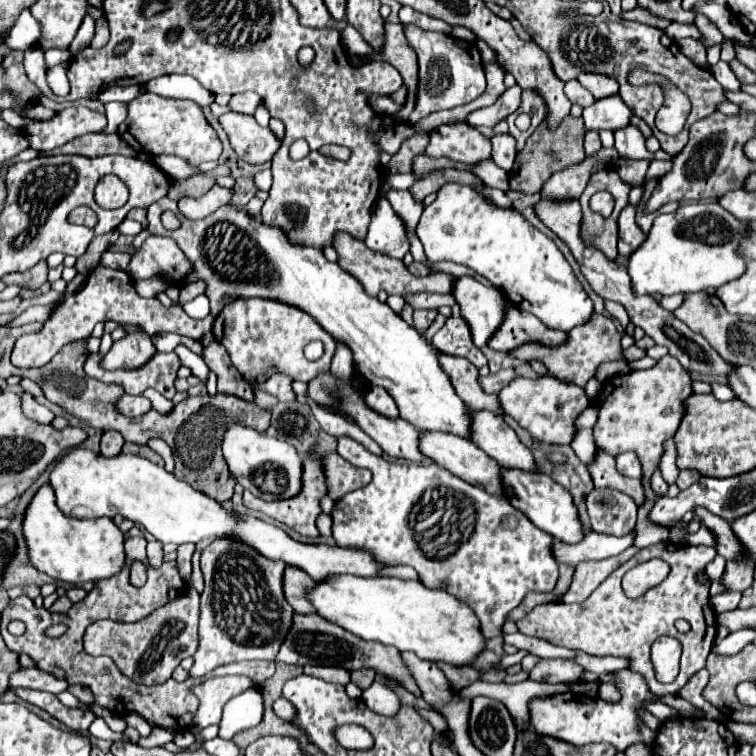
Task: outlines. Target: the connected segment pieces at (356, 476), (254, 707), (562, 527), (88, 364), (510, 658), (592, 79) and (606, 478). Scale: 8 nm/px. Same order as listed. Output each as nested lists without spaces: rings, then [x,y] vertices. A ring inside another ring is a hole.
[[[329,453],[323,457],[323,473],[327,479],[327,493],[333,501],[349,491],[369,485],[373,477],[369,469],[357,469],[337,453]]]
[[[259,689],[245,691],[225,705],[223,719],[219,723],[219,737],[231,739],[235,733],[259,725],[261,717],[263,717],[263,699]]]
[[[503,469],[503,483],[509,489],[509,503],[515,509],[521,509],[539,529],[547,531],[549,535],[553,535],[557,541],[563,543],[579,543],[583,541],[585,533],[581,529],[581,519],[579,519],[579,511],[573,503],[571,493],[555,483],[549,475],[543,473],[527,473],[527,471],[517,471],[517,469]]]
[[[91,353],[85,361],[85,373],[89,377],[95,377],[103,383],[121,385],[127,395],[141,395],[147,387],[153,387],[163,397],[173,399],[173,383],[181,367],[181,361],[175,353],[155,353],[155,357],[147,365],[143,365],[143,369],[135,369],[135,373],[107,373],[105,369],[99,369],[99,357],[101,353]]]
[[[517,651],[515,655],[506,655],[502,657],[497,669],[506,670],[512,665],[517,665],[517,663],[521,663],[521,659],[523,659],[525,655],[529,655],[529,653],[527,653],[527,651]]]
[[[583,73],[583,77],[579,77],[579,83],[589,89],[593,93],[595,99],[603,99],[603,97],[611,97],[619,91],[617,81],[611,81],[609,77],[603,75],[595,75],[595,73]]]
[[[597,451],[597,457],[595,461],[587,467],[591,477],[593,477],[593,483],[595,487],[609,487],[609,489],[617,489],[625,495],[629,495],[639,507],[645,503],[645,489],[639,481],[631,481],[629,477],[623,477],[617,473],[615,469],[615,457],[603,453],[603,451]]]

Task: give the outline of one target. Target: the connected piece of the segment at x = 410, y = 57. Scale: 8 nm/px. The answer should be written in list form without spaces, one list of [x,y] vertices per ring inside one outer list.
[[[385,23],[383,55],[375,53],[373,59],[385,59],[393,67],[397,67],[397,71],[401,73],[409,93],[407,93],[407,105],[401,113],[397,113],[397,117],[405,121],[407,113],[415,107],[415,97],[417,97],[417,55],[415,55],[415,49],[409,45],[401,25]]]

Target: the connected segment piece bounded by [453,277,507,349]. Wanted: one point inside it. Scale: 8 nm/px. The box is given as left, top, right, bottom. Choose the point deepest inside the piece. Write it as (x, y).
(483, 306)

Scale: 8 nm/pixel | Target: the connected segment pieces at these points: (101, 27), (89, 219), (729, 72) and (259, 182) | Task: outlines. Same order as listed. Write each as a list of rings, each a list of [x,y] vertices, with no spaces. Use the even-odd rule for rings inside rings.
[[[99,19],[99,21],[95,23],[95,37],[93,37],[93,41],[91,41],[91,47],[93,47],[93,49],[101,49],[107,41],[109,41],[107,21],[105,21],[105,19]]]
[[[85,206],[74,209],[69,214],[68,220],[70,223],[85,225],[87,227],[94,227],[97,223],[97,217],[94,211]]]
[[[719,61],[715,65],[715,79],[727,89],[727,91],[741,91],[741,81],[737,79],[737,75],[733,73],[733,69],[729,67],[729,63]]]
[[[265,169],[265,171],[255,173],[255,175],[253,175],[253,183],[255,183],[255,187],[257,187],[259,191],[269,191],[269,187],[271,187],[271,171]]]

